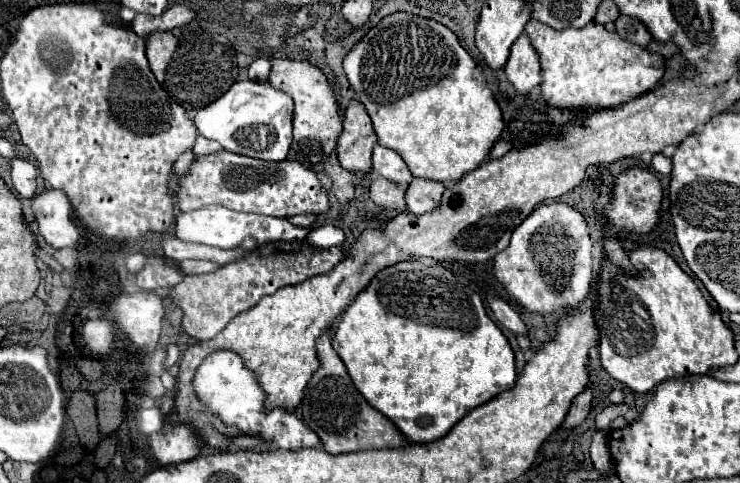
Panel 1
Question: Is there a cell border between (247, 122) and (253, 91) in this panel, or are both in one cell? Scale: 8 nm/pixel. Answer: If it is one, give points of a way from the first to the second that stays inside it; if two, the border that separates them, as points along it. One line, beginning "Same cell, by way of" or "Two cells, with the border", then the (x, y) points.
Same cell, by way of (259, 113), (271, 98), (263, 91)

